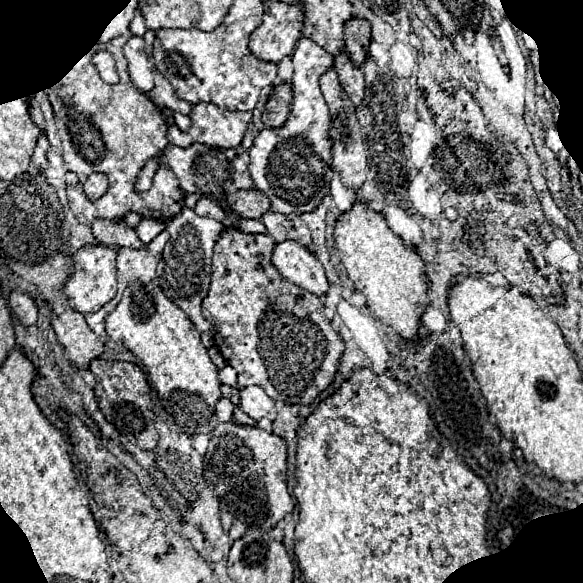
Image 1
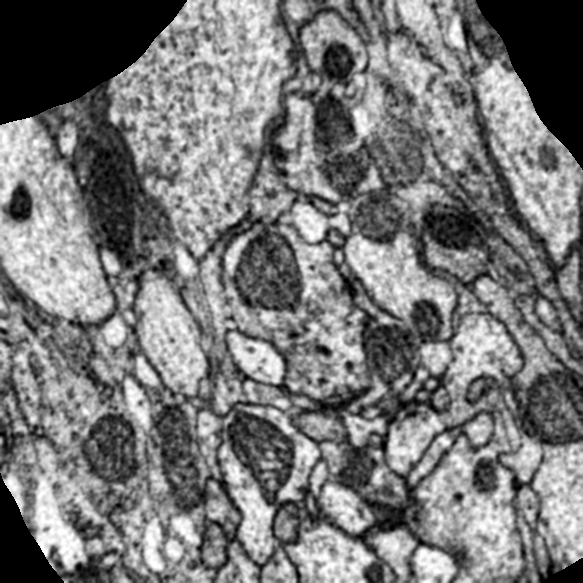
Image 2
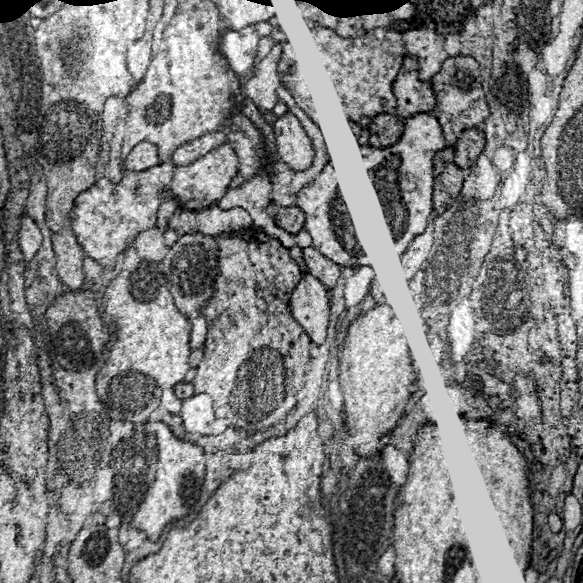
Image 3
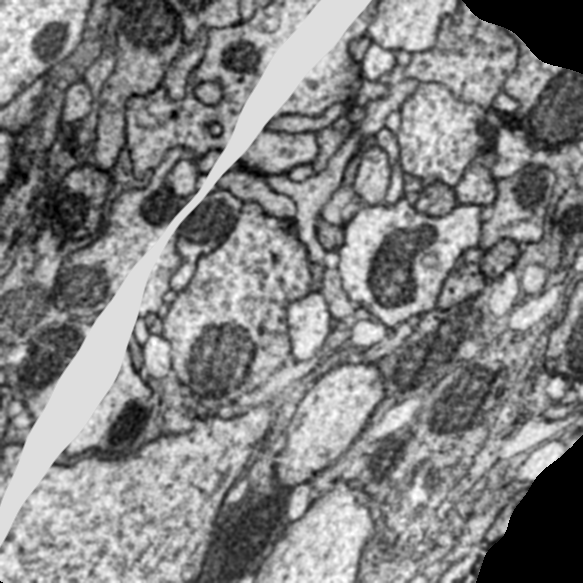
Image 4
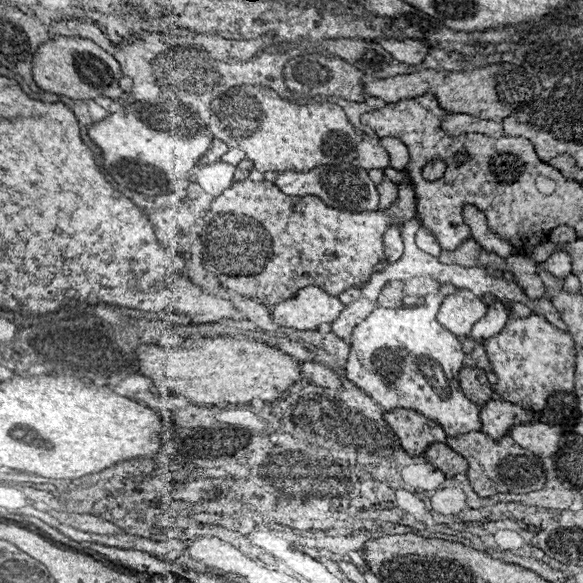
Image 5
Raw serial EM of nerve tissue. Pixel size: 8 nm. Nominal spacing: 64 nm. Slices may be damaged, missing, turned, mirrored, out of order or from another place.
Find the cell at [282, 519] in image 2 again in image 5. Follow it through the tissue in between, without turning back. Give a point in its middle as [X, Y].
[475, 385]

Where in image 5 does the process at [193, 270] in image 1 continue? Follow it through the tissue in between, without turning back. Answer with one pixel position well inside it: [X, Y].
[346, 187]

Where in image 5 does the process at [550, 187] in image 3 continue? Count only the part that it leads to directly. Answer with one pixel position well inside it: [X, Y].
[447, 582]

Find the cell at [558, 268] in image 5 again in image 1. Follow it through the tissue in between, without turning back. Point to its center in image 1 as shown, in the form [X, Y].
[142, 75]

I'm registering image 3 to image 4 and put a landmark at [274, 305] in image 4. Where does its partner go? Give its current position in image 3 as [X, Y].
[279, 309]

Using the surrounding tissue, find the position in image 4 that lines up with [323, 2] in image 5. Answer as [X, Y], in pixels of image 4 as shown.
[7, 163]

